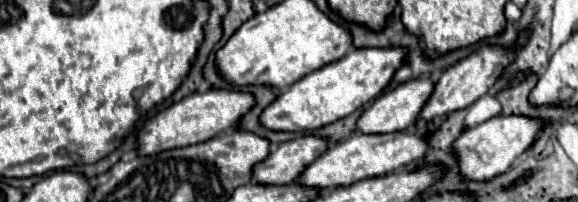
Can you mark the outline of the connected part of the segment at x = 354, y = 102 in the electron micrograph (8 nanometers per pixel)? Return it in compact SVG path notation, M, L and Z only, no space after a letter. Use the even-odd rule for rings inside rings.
M353 48L341 60L331 62L287 90L283 90L259 116L263 128L277 132L313 132L319 130L357 108L365 106L369 100L377 98L391 82L393 74L401 68L405 58L403 48Z

